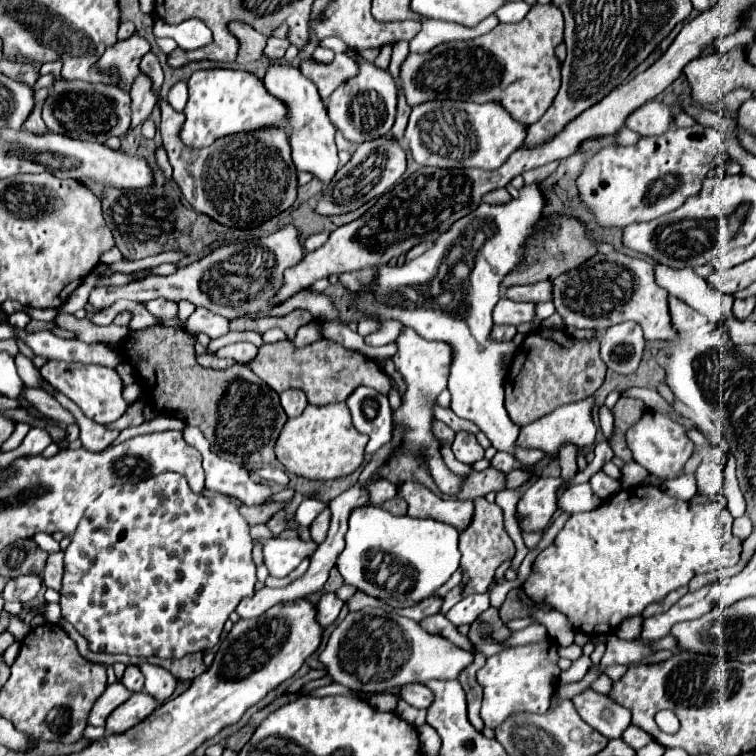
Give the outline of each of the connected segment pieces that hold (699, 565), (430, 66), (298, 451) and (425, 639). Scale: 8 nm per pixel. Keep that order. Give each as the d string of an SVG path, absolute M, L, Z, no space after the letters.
M638 484L622 488L590 512L572 514L554 542L536 556L524 590L534 602L546 602L566 614L574 630L610 634L624 618L642 614L648 604L662 602L672 590L686 586L694 576L734 566L740 550L742 542L732 534L728 508L718 502L696 504L692 500L670 498L658 486Z
M534 4L522 22L498 24L474 40L452 40L426 54L410 54L402 68L402 88L410 106L428 100L498 102L518 122L534 124L560 88L560 62L554 48L564 42L564 18L554 4Z
M326 404L326 406L306 406L306 410L298 418L290 418L276 442L276 458L284 464L286 470L304 476L304 478L316 478L316 480L334 480L352 474L356 468L364 462L364 448L368 444L366 434L360 434L354 424L348 406L342 404Z
M366 608L350 612L336 626L328 646L320 654L320 662L334 682L362 692L382 692L406 682L428 682L434 678L458 680L460 672L474 662L474 654L454 646L442 636L424 632L418 622L396 612Z

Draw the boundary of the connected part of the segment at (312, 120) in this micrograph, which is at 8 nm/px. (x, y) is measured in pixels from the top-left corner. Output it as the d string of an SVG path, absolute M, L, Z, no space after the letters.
M270 62L266 76L264 76L264 86L270 94L280 98L282 102L288 104L288 118L286 126L292 128L290 132L290 146L292 146L292 162L298 172L310 172L312 176L320 178L324 184L330 184L334 174L338 172L340 158L338 158L338 148L334 142L334 124L330 122L326 108L320 100L318 88L314 82L310 82L302 72L290 64L278 64Z

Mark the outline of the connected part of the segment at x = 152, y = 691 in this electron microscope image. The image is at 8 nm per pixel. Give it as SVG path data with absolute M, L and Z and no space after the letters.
M140 664L140 668L142 668L142 674L146 678L144 690L150 696L154 696L158 702L166 702L176 688L176 678L166 668L160 668L160 666Z

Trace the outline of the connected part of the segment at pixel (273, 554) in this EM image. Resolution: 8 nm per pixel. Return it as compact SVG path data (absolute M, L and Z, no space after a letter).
M294 536L294 538L260 538L258 542L262 544L262 550L266 556L264 564L270 572L270 576L274 576L274 578L288 576L300 564L302 558L310 556L316 550L316 544L312 540L304 542L298 536Z

